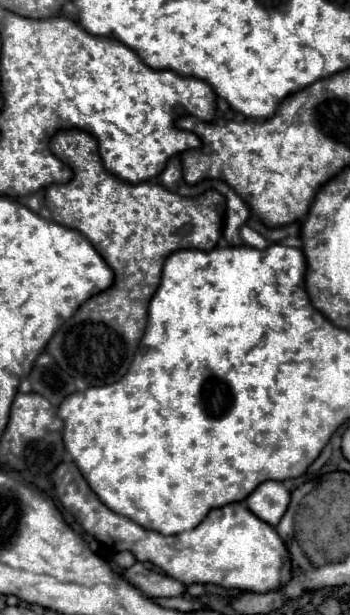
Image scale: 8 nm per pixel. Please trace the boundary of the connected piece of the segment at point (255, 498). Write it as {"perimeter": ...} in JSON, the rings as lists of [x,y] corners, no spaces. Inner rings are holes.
{"perimeter":[[[265,481],[261,483],[249,497],[247,497],[247,507],[265,523],[277,527],[283,513],[287,511],[289,505],[289,491],[285,489],[283,483],[279,481]]]}

